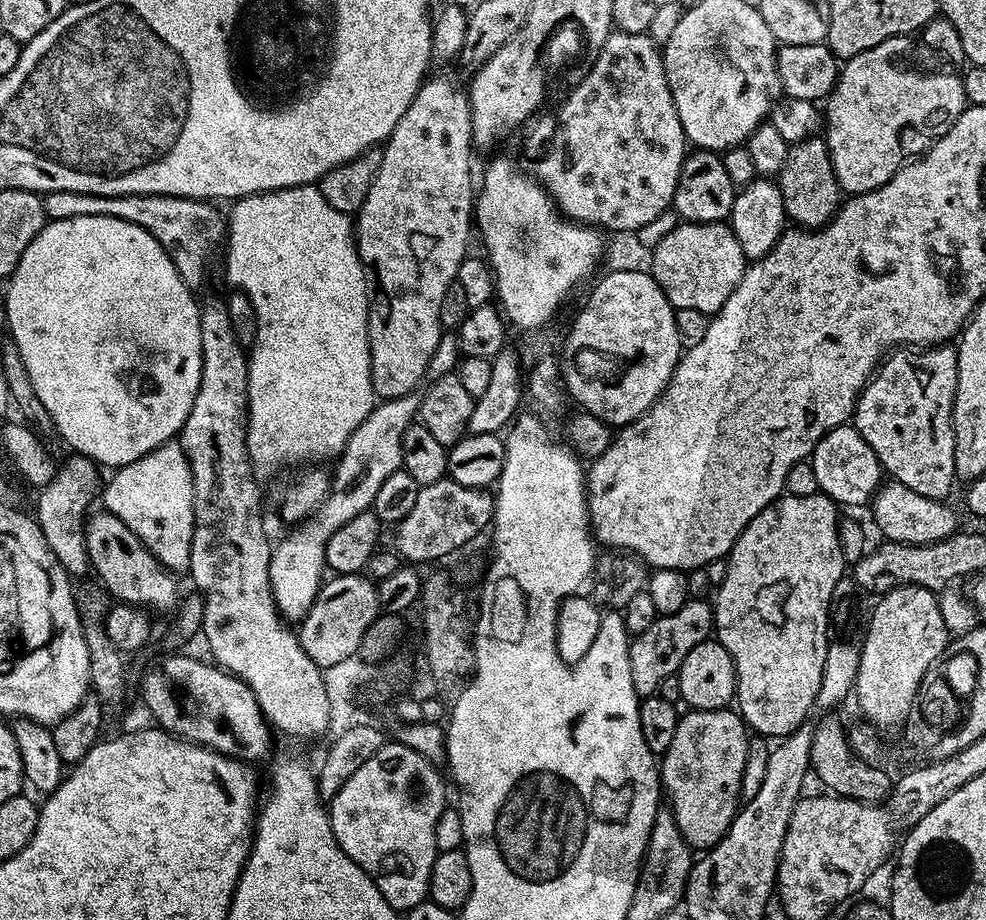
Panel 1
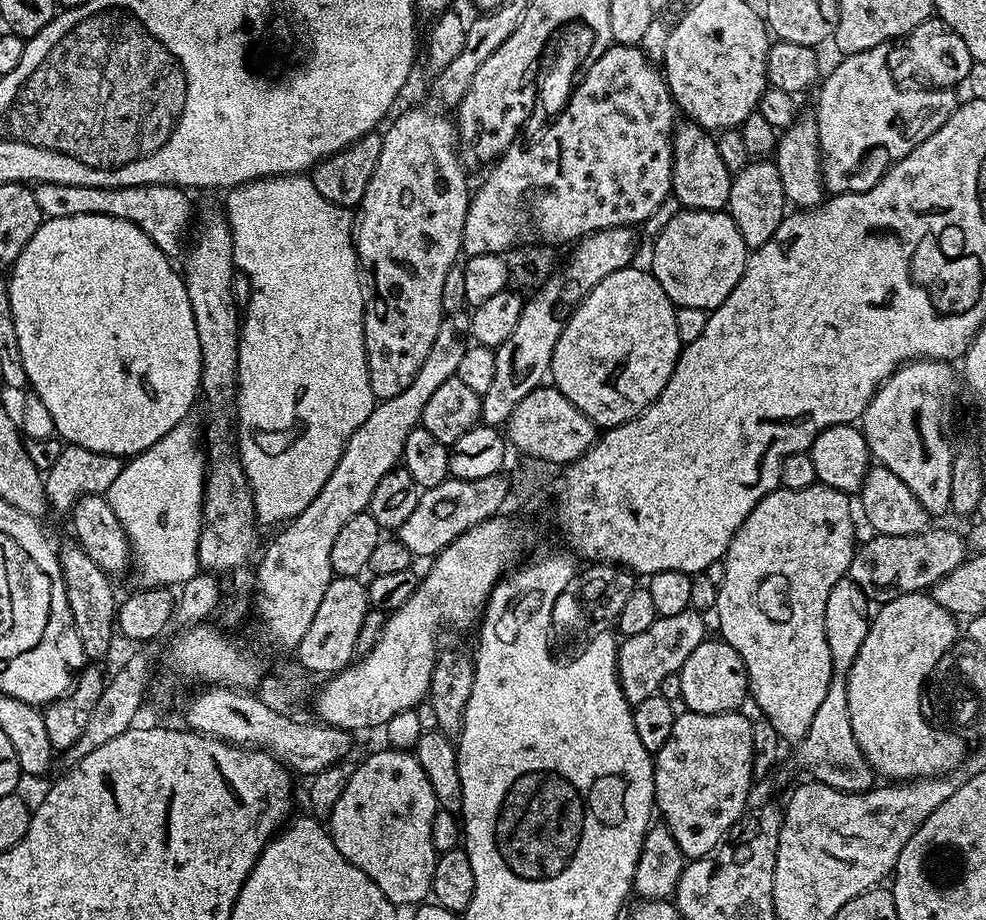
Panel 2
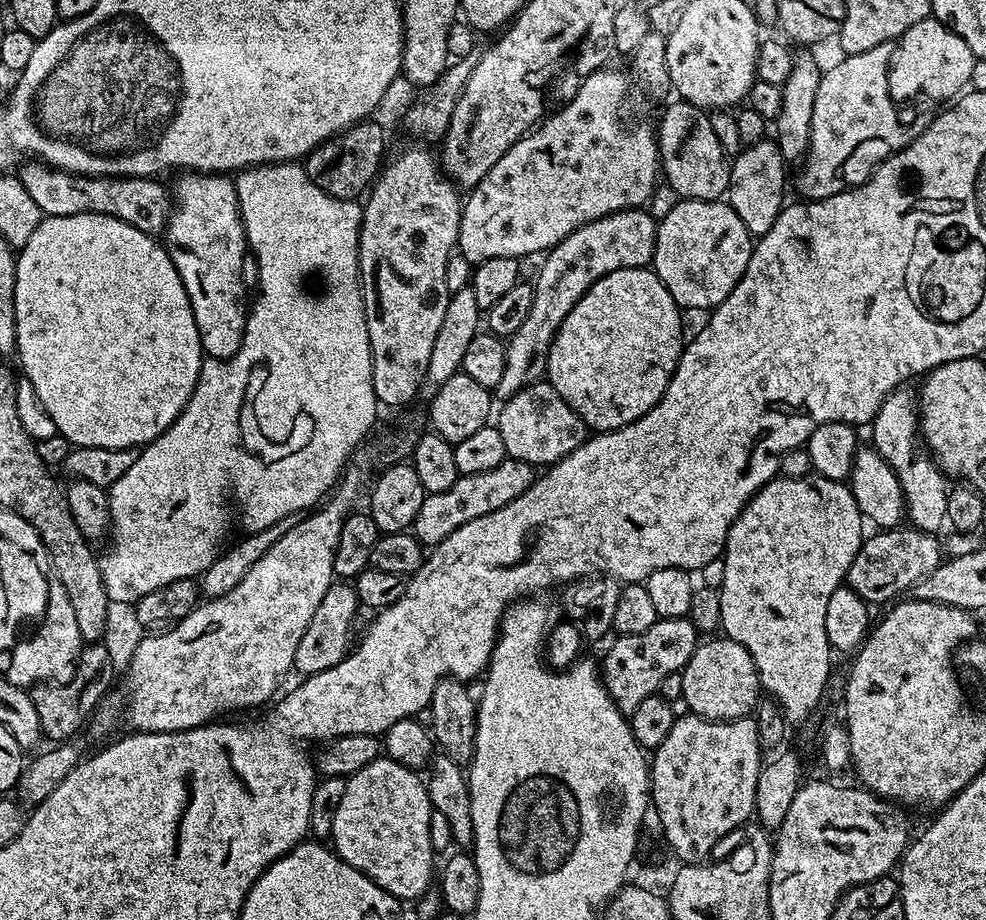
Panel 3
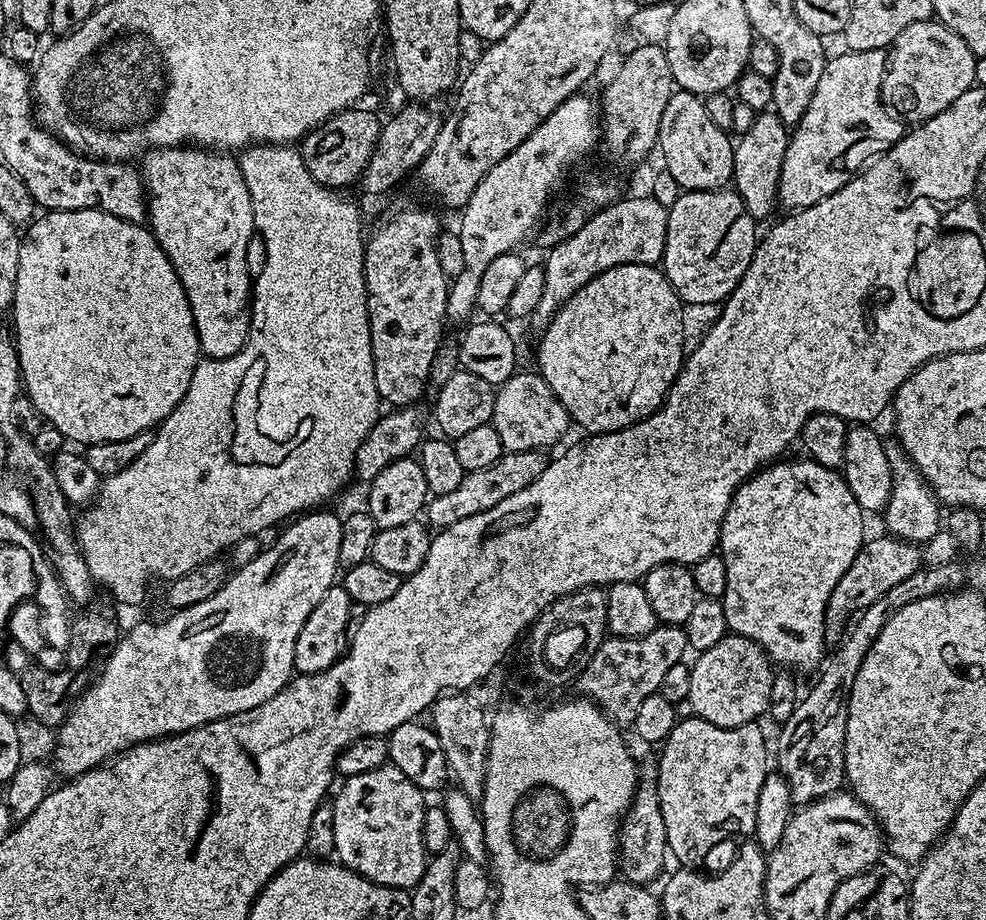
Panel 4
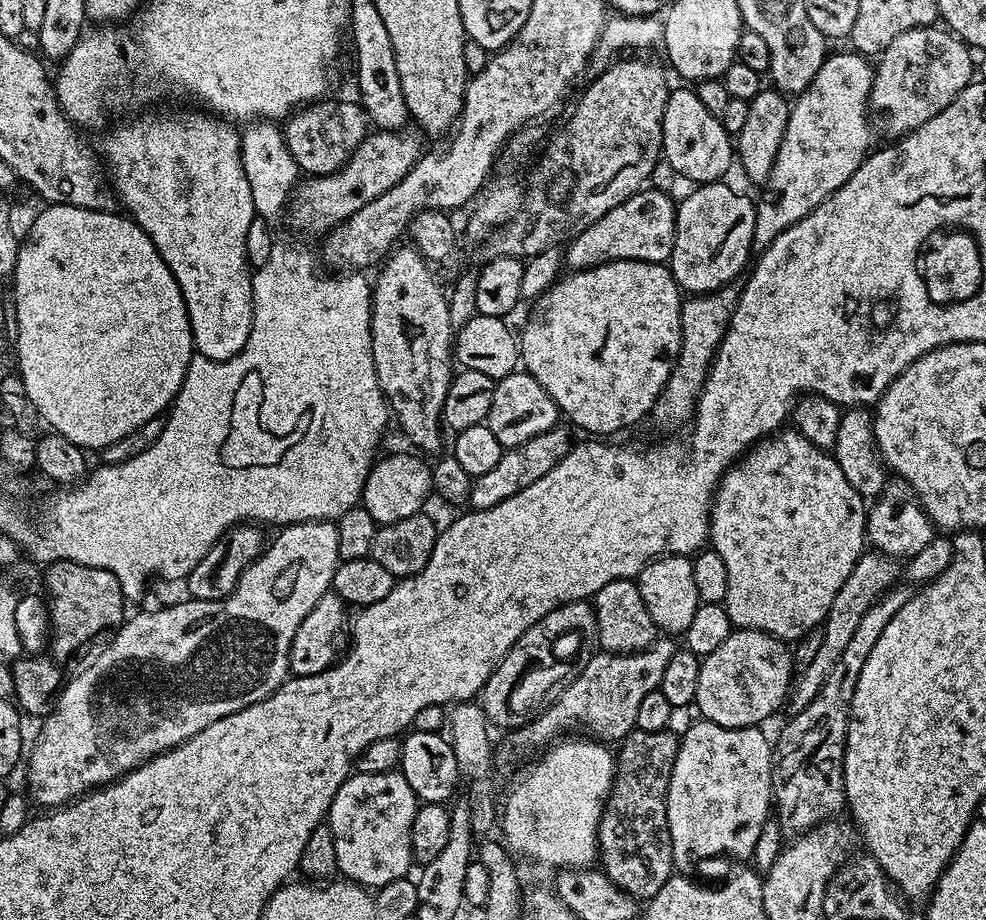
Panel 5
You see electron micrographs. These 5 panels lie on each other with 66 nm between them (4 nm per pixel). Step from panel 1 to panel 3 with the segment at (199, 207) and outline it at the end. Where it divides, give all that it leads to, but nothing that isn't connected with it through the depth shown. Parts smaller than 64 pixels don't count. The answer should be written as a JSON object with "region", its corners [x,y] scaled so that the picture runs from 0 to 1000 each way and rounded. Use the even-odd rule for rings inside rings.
{"region":[[[31,176],[18,184],[22,202],[26,202],[30,215],[39,223],[45,235],[74,235],[75,233],[108,233],[144,250],[150,257],[161,258],[169,249],[170,232],[174,229],[174,215],[169,203],[165,204],[158,193],[149,191],[74,191],[72,187],[64,187],[62,183],[52,182],[44,176]]]}

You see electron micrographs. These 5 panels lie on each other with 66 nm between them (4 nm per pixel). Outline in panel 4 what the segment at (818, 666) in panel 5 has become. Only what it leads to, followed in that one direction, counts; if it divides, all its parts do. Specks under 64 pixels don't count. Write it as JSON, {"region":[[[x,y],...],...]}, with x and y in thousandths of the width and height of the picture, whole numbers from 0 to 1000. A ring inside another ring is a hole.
{"region":[[[894,583],[895,585],[879,586],[858,623],[846,637],[839,654],[836,668],[836,697],[846,702],[855,695],[863,674],[872,665],[882,660],[899,646],[908,635],[923,627],[936,614],[936,599],[932,592],[909,584]]]}

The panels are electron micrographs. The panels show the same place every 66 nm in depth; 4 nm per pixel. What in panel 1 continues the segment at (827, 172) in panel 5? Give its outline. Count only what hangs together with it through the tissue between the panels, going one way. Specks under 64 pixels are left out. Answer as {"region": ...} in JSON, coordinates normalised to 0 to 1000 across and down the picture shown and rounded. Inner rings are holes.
{"region":[[[921,39],[899,41],[899,46],[890,46],[890,50],[874,54],[874,59],[859,62],[848,84],[844,101],[838,105],[840,122],[838,117],[834,130],[838,139],[840,135],[840,167],[848,196],[857,210],[885,209],[887,204],[901,200],[903,193],[907,193],[907,189],[919,177],[917,164],[920,161],[925,167],[932,166],[936,152],[941,154],[957,147],[963,136],[978,123],[978,88],[973,82],[965,83],[961,78],[924,78],[921,74],[909,71],[908,61],[920,54],[921,46]]]}

